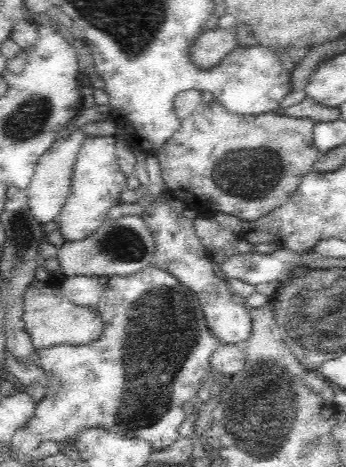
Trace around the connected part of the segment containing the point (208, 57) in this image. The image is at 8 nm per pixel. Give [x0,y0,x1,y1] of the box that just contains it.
[190,26,238,67]

